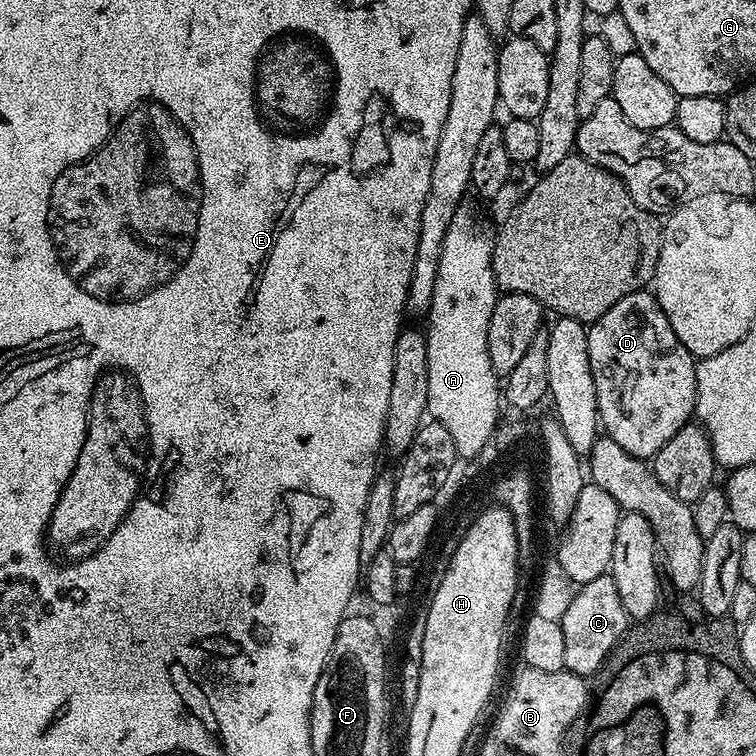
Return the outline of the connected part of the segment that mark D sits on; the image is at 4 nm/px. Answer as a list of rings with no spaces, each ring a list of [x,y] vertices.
[[[641,290],[634,294],[626,294],[602,318],[598,318],[588,328],[588,357],[590,370],[594,374],[594,390],[600,424],[603,431],[622,450],[631,456],[651,458],[682,430],[684,424],[693,419],[696,411],[696,365],[697,361],[678,342],[678,334],[670,326],[660,303],[651,291]]]

